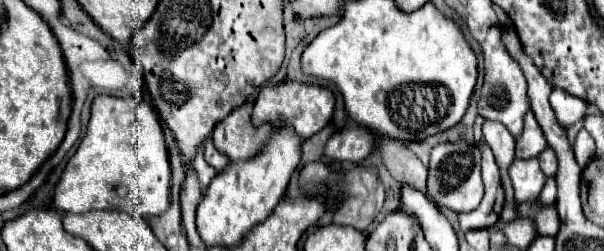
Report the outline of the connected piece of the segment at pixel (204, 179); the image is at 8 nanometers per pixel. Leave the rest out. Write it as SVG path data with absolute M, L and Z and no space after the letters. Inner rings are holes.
M205 141L197 147L197 151L195 151L195 157L193 157L193 169L195 169L195 173L197 173L197 179L199 179L199 183L203 185L203 187L207 187L211 181L213 181L213 177L217 175L217 171L213 169L213 167L209 167L203 159L203 151L205 151Z

